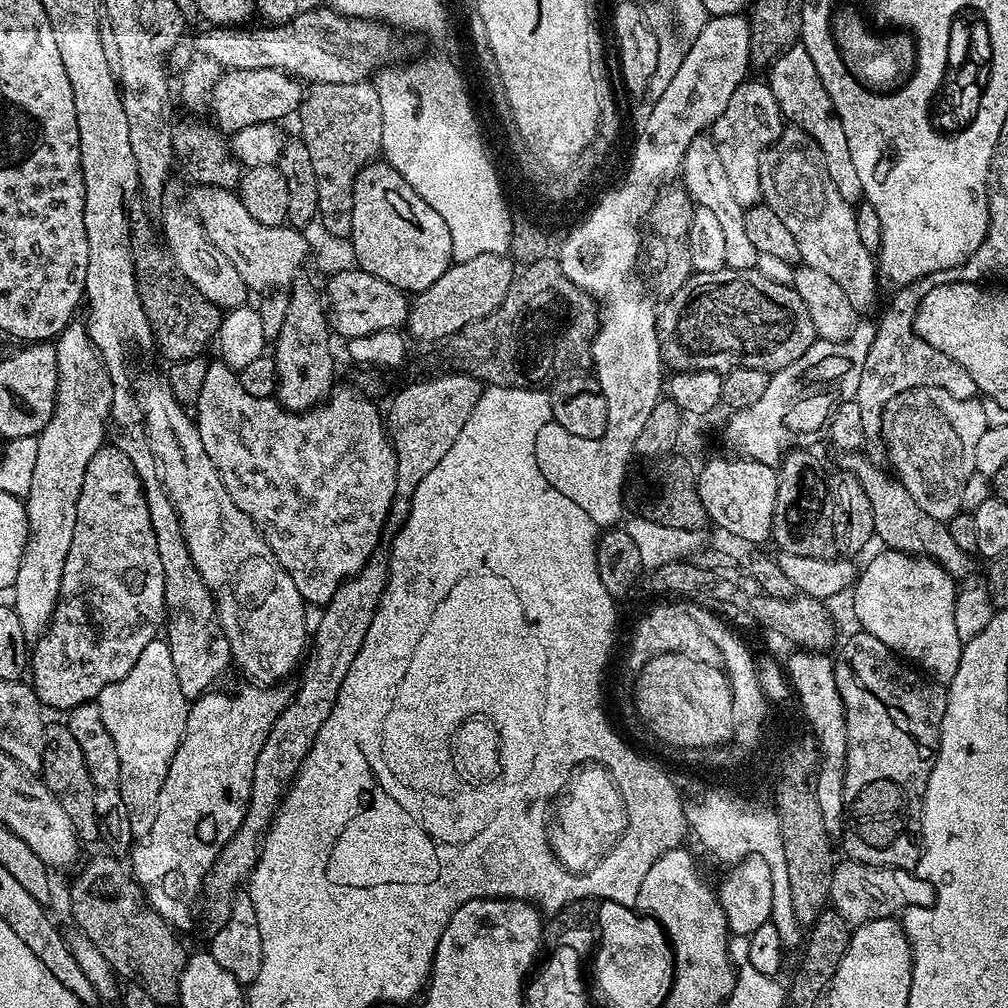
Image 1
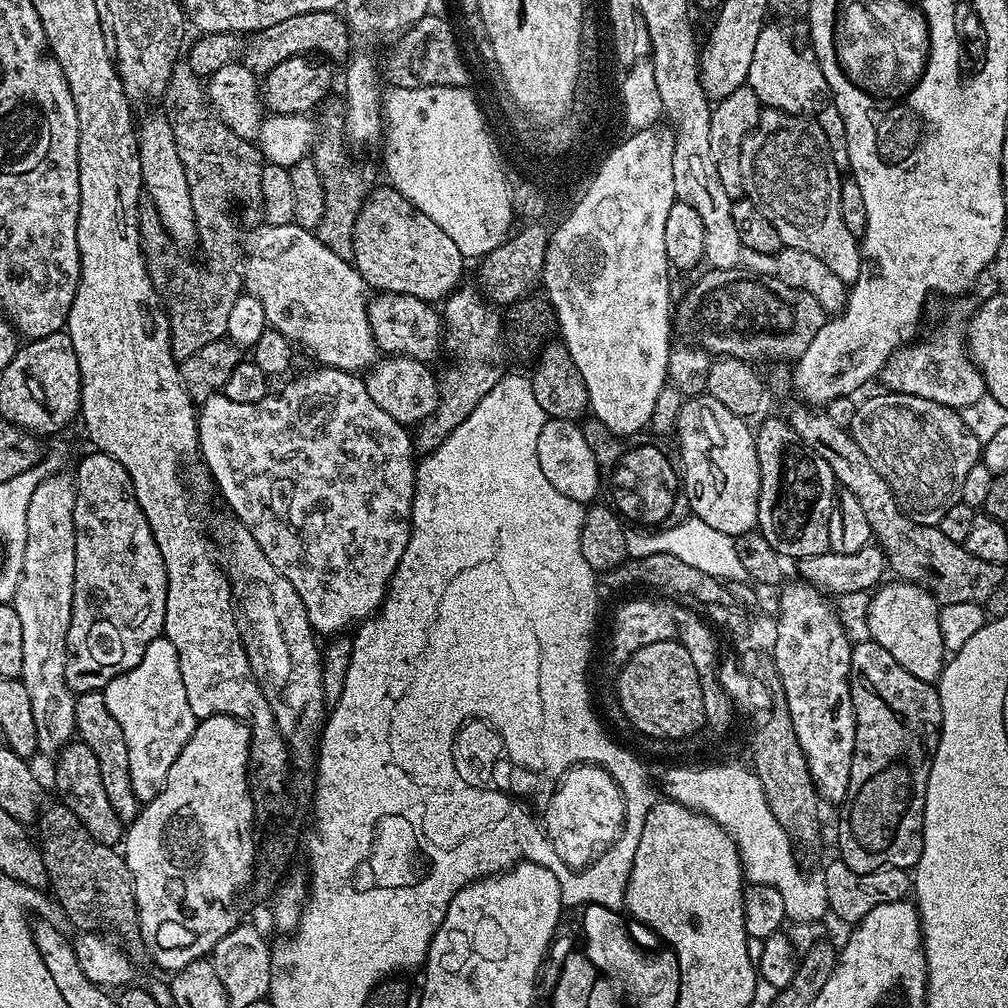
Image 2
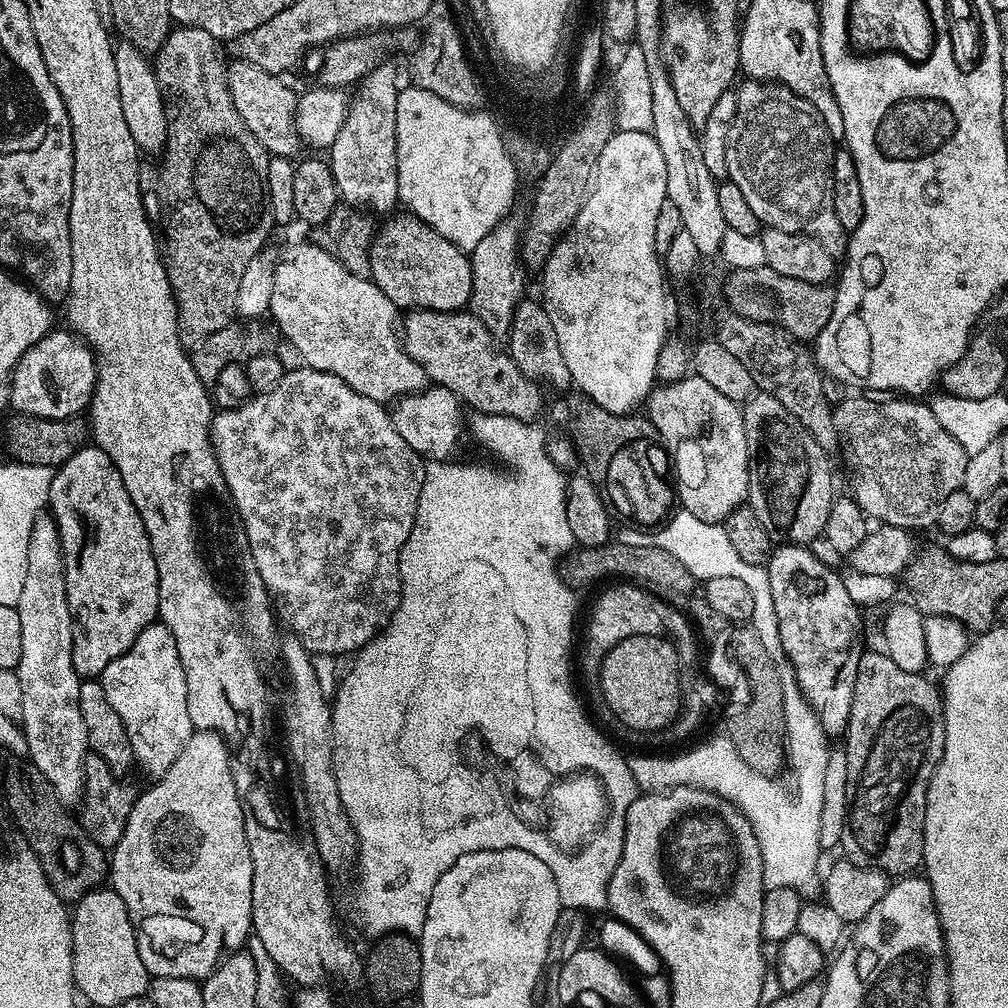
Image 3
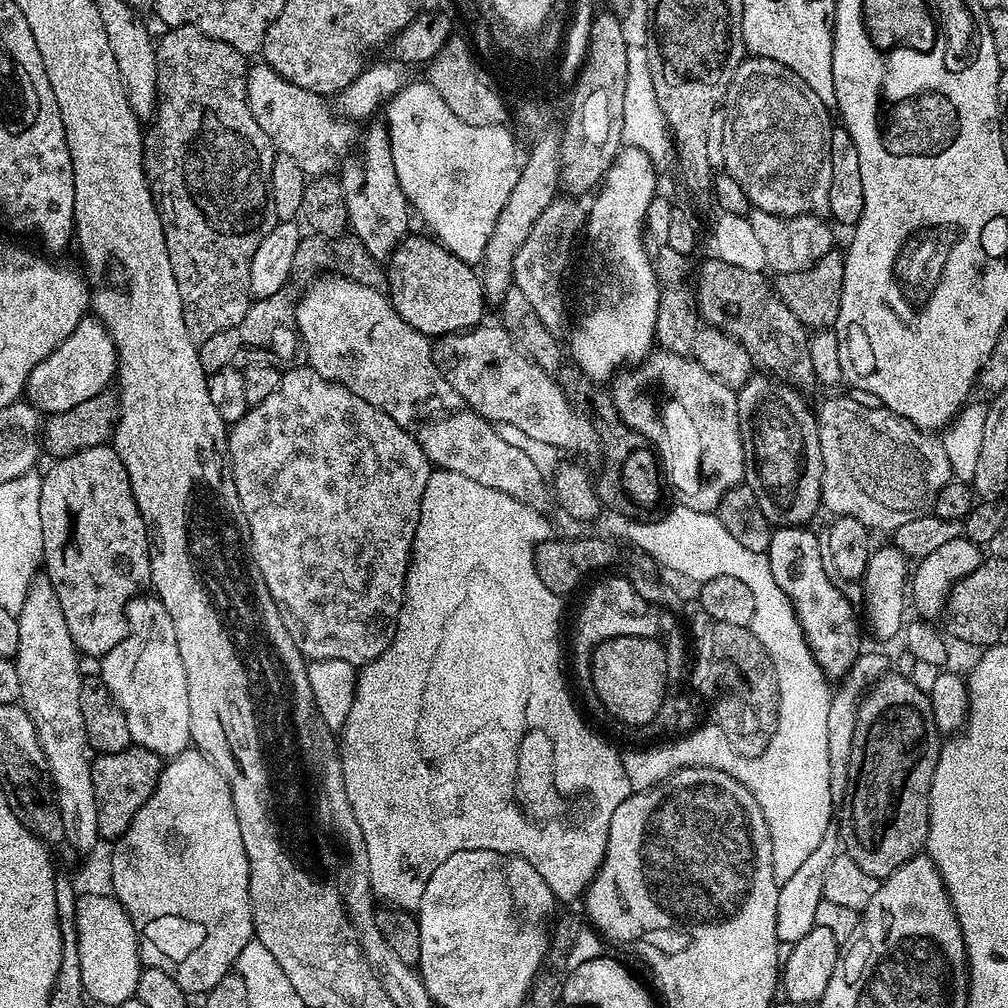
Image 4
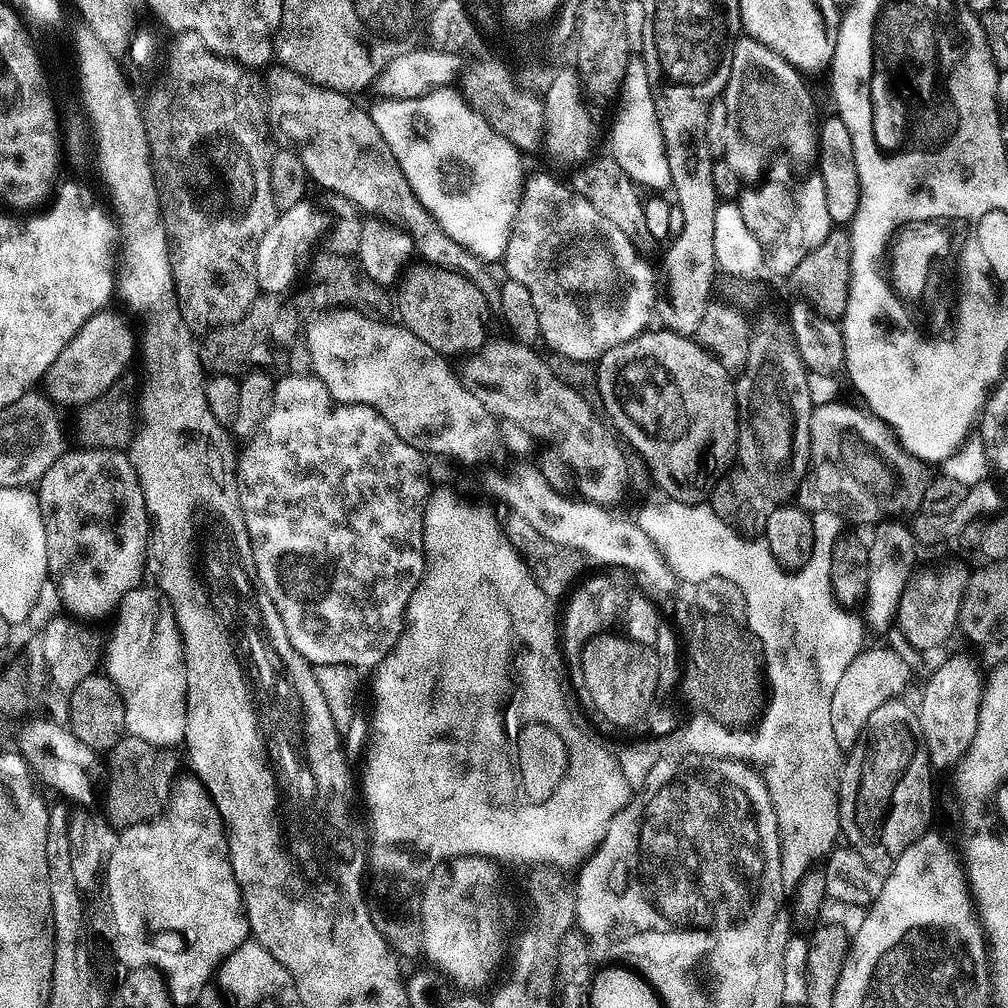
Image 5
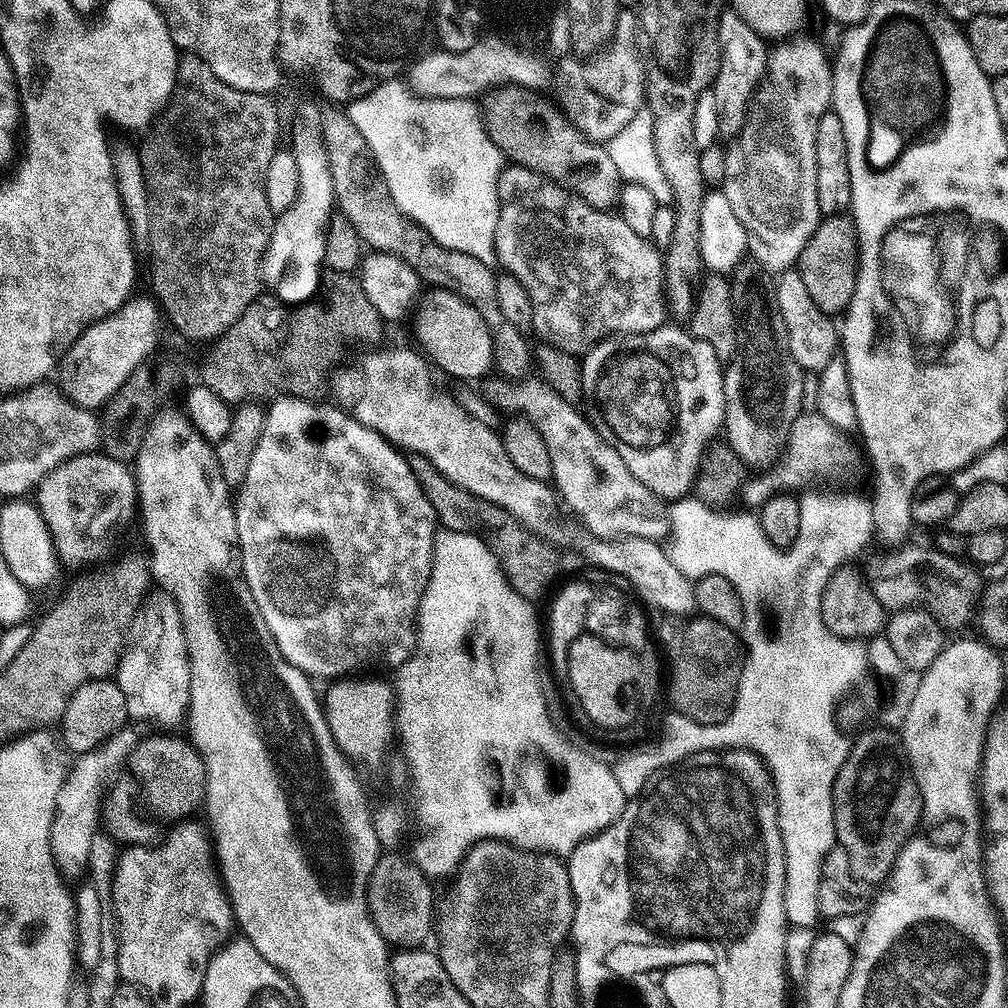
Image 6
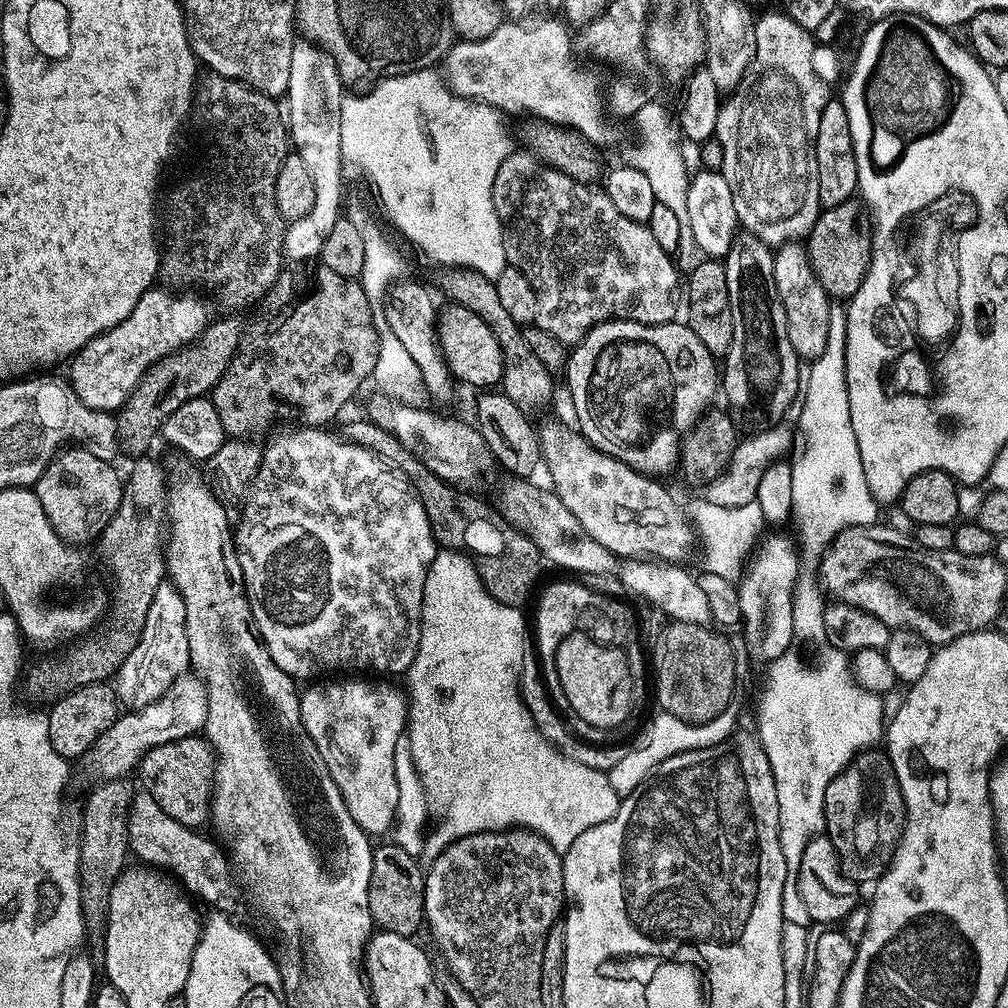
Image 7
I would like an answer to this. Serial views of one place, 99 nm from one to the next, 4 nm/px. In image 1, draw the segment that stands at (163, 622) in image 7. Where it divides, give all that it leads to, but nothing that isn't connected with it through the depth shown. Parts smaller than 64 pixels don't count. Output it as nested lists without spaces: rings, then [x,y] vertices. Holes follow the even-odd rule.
[[[157,638],[142,650],[138,662],[118,682],[106,686],[98,697],[102,710],[102,722],[106,722],[106,730],[110,730],[110,738],[114,738],[114,748],[118,750],[120,762],[120,793],[124,805],[128,807],[129,817],[155,817],[158,798],[162,794],[162,786],[166,782],[166,774],[170,770],[170,762],[180,745],[180,737],[186,730],[190,702],[182,694],[182,686],[178,682],[178,674],[174,666],[174,658],[170,658],[170,646],[167,639]]]

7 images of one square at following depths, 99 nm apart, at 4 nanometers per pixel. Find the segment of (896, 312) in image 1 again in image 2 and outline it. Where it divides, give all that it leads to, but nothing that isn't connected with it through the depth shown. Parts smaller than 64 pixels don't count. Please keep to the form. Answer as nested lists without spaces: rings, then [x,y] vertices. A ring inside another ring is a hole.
[[[953,299],[946,308],[946,318],[939,326],[936,336],[916,344],[909,343],[887,360],[879,379],[887,391],[913,393],[916,397],[936,401],[947,408],[962,411],[976,404],[986,395],[987,388],[980,368],[967,353],[968,321],[979,308],[977,301]]]

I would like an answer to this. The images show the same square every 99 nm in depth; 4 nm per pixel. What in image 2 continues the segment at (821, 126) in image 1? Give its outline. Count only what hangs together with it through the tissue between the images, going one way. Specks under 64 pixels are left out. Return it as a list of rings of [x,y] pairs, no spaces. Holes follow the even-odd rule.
[[[776,18],[773,21],[773,24],[772,21],[765,23],[764,28],[758,34],[758,42],[754,45],[754,59],[750,61],[747,85],[752,88],[764,108],[777,108],[795,116],[814,118],[816,123],[822,126],[822,130],[830,142],[834,162],[841,170],[847,169],[849,162],[846,126],[842,122],[842,114],[838,110],[832,90],[822,74],[822,66],[818,66],[818,58],[814,54],[812,35],[807,23],[800,18]]]

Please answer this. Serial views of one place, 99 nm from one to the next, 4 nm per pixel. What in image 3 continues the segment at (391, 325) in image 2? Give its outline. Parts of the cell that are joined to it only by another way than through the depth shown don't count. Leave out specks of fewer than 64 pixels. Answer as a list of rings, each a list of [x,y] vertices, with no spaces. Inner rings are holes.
[[[417,308],[409,311],[408,316],[402,320],[402,343],[406,354],[422,370],[426,370],[429,381],[433,385],[450,390],[461,402],[468,404],[477,413],[485,416],[509,416],[515,420],[539,421],[540,411],[544,408],[544,396],[541,385],[535,384],[518,366],[512,361],[511,356],[503,347],[498,345],[497,337],[485,324],[472,315],[471,311],[461,310],[458,312],[431,312],[425,308]]]

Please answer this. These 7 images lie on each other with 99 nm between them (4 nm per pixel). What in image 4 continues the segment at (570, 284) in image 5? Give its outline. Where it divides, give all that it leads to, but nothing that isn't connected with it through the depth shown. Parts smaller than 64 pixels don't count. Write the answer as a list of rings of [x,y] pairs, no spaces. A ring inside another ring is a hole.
[[[557,198],[553,200],[536,222],[534,222],[526,242],[518,250],[518,254],[512,263],[512,283],[526,298],[530,298],[530,303],[538,313],[538,318],[542,318],[544,325],[553,330],[559,330],[564,324],[564,292],[560,289],[560,275],[568,268],[568,259],[572,256],[572,243],[576,240],[576,235],[581,235],[586,224],[586,212],[582,207],[576,205],[577,201],[572,198]]]

